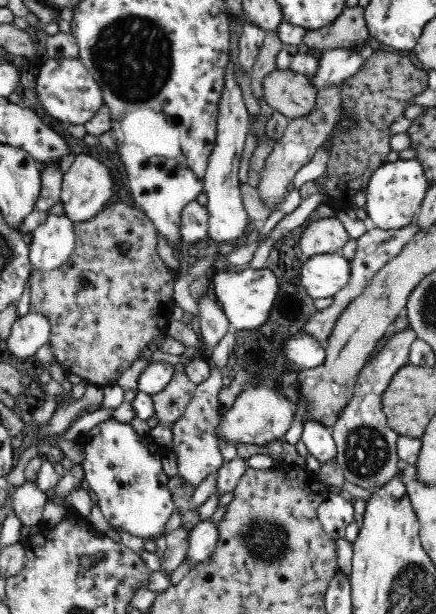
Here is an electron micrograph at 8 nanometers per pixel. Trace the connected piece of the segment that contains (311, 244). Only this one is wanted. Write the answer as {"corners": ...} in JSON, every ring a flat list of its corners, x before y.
{"corners":[[336,215,310,221,302,231,299,246,307,257,339,253,349,235]]}

